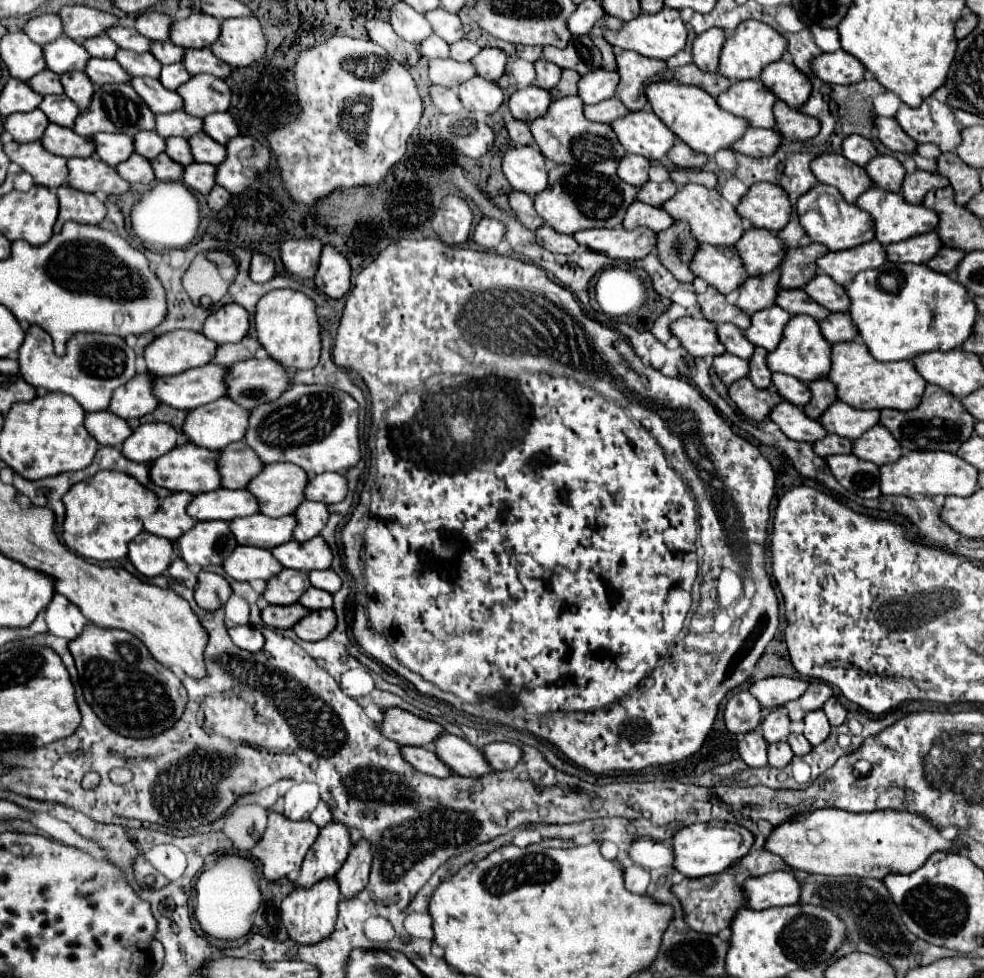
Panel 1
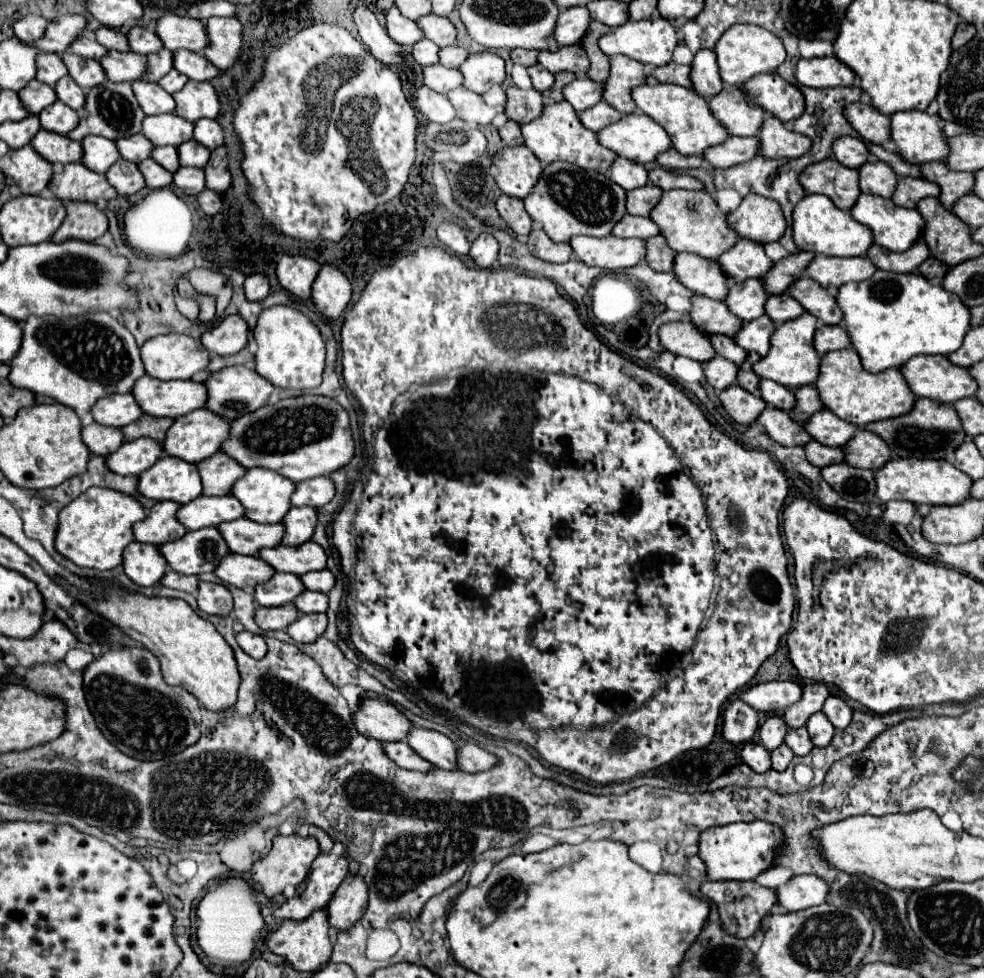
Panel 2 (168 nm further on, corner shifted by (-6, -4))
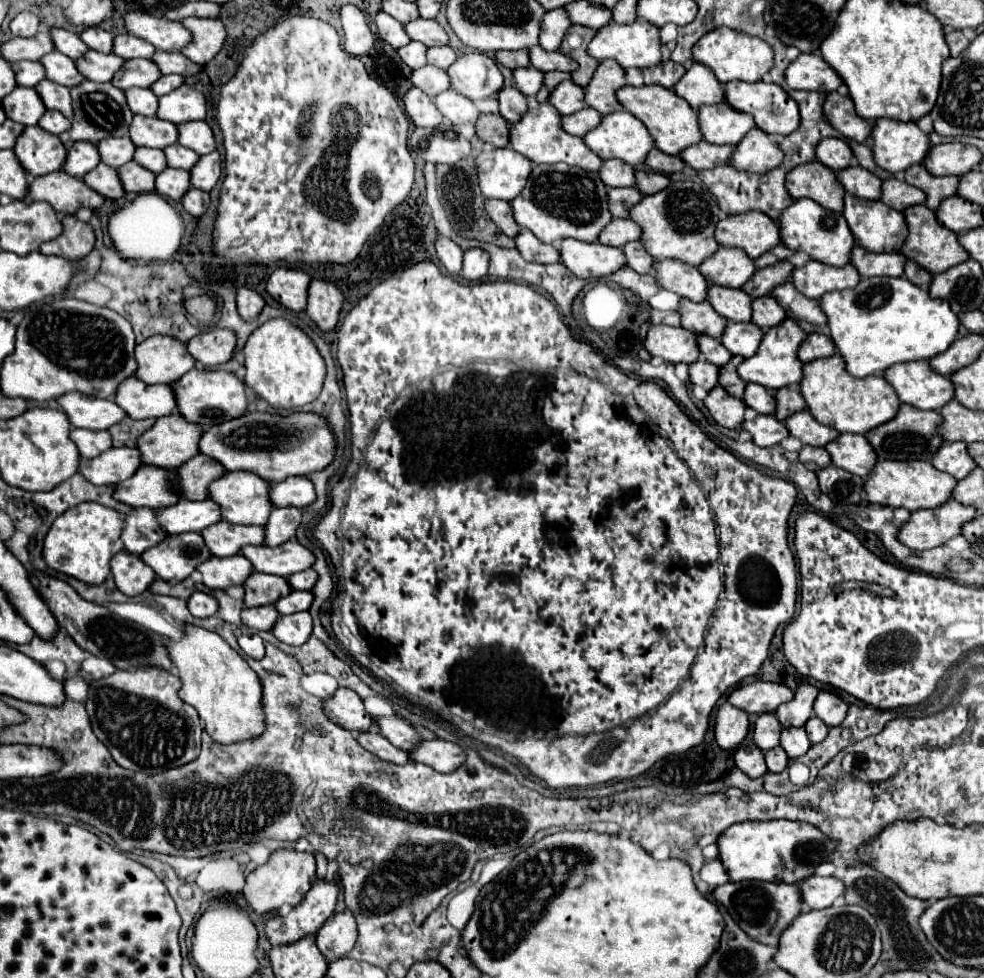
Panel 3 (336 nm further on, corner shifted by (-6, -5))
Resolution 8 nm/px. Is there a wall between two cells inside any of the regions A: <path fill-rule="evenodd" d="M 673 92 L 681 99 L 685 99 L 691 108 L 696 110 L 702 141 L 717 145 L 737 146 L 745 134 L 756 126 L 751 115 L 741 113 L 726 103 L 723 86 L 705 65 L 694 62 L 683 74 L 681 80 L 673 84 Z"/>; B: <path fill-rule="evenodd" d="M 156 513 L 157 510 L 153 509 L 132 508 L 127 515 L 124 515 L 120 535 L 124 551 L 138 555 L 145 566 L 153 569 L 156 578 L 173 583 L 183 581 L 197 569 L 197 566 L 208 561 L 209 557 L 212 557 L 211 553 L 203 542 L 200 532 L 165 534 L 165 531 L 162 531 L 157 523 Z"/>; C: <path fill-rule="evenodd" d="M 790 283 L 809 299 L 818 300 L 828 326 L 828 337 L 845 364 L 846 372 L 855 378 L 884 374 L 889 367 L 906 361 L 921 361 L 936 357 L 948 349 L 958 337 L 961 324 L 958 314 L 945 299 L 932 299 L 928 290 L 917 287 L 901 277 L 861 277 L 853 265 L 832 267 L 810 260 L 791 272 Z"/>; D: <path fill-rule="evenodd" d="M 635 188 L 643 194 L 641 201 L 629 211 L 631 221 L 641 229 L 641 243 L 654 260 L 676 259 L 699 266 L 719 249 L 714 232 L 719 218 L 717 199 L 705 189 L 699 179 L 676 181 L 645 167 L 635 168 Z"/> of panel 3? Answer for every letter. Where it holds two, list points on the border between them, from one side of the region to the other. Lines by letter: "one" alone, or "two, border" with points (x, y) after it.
A: two, border (725, 102), (702, 104), (695, 109)
B: two, border (166, 534), (159, 542), (150, 546), (138, 556)
C: two, border (861, 277), (855, 285), (840, 290), (830, 290), (817, 299)
D: two, border (672, 179), (669, 184), (660, 190), (643, 196)

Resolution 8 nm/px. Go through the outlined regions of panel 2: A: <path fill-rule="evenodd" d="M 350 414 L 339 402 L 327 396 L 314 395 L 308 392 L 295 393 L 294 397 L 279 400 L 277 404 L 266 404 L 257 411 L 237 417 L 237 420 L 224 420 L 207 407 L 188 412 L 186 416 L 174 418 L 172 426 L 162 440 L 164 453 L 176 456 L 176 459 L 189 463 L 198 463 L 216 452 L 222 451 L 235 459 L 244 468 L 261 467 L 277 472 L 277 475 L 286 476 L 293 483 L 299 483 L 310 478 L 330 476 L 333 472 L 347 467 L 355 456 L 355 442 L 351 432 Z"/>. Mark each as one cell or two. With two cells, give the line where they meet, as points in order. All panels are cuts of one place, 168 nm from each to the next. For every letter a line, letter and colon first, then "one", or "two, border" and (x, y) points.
A: two, border (232, 421), (229, 424), (229, 435), (221, 443), (222, 450)

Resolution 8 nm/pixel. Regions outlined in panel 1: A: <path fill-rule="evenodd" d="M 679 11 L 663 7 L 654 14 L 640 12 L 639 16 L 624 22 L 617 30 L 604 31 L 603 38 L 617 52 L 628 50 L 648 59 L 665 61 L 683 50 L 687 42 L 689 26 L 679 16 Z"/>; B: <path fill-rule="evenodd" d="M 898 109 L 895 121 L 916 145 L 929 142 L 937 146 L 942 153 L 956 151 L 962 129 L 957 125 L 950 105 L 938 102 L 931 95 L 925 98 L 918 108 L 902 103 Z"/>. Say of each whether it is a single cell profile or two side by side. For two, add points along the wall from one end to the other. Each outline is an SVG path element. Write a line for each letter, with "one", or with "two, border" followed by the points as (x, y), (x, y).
A: one
B: one

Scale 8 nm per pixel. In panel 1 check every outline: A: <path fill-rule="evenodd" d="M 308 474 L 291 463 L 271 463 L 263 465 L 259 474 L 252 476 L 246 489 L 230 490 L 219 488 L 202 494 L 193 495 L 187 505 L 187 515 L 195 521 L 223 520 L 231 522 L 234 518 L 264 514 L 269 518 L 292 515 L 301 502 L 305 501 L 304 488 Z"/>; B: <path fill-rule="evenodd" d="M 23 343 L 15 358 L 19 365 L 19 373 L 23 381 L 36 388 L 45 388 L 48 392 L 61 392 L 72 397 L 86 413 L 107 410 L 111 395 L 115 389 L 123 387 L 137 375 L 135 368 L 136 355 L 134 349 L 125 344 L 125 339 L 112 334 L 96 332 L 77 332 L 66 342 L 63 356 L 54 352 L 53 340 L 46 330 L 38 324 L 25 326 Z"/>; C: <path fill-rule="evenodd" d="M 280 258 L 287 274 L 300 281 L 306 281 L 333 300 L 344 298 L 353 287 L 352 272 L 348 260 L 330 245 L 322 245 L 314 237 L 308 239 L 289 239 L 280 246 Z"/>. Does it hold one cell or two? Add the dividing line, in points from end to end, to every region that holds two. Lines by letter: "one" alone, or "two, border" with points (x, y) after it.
A: two, border (245, 489), (255, 498), (258, 512)
B: one
C: two, border (323, 245), (319, 256), (319, 263), (311, 279), (312, 281)

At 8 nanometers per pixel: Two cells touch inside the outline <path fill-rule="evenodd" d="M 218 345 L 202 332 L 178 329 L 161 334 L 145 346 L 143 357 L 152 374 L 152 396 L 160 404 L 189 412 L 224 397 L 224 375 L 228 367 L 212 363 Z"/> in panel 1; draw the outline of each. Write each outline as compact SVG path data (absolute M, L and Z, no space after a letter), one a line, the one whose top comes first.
M178 329L154 338L143 357L152 376L171 376L212 363L217 347L200 331Z
M215 363L190 368L182 374L152 376L152 396L160 404L189 412L224 397L224 375L228 367Z

